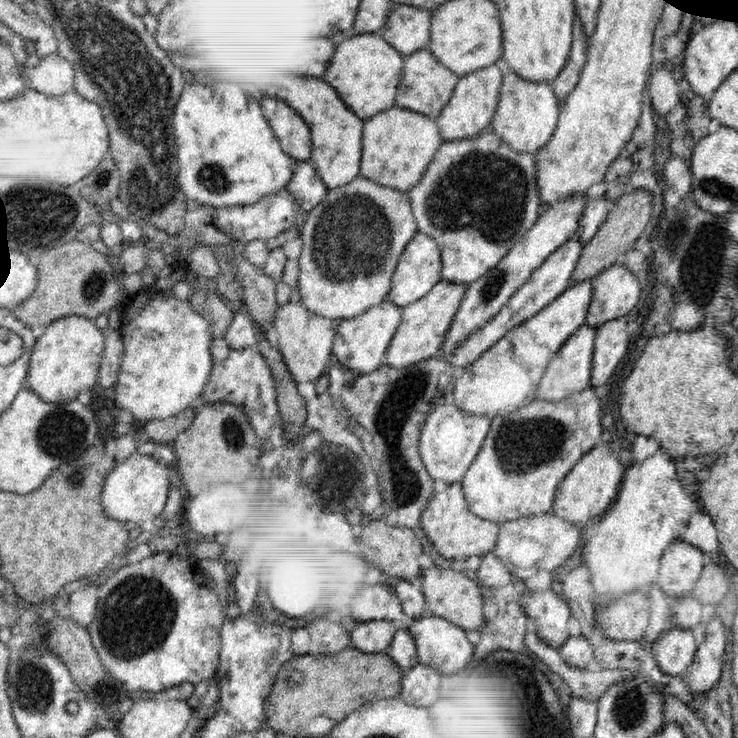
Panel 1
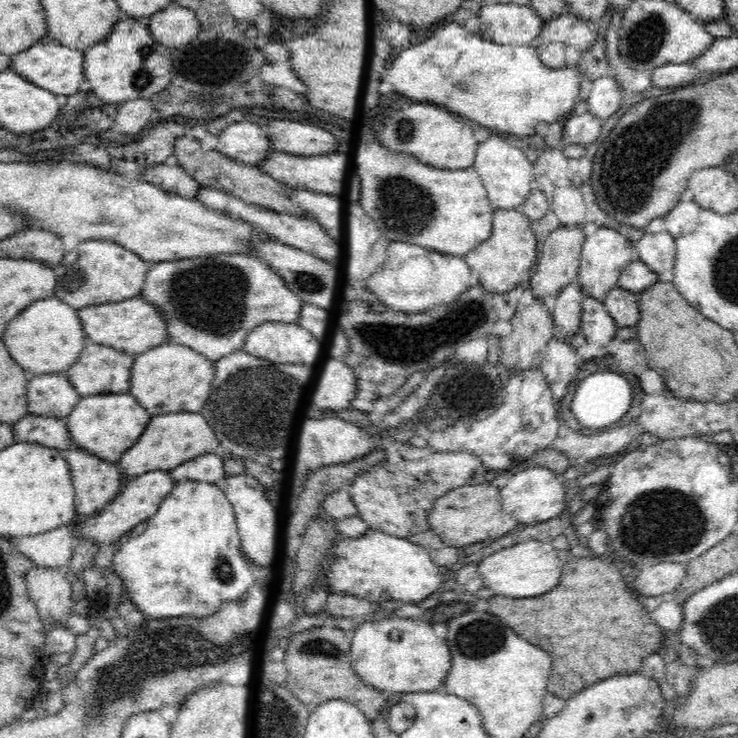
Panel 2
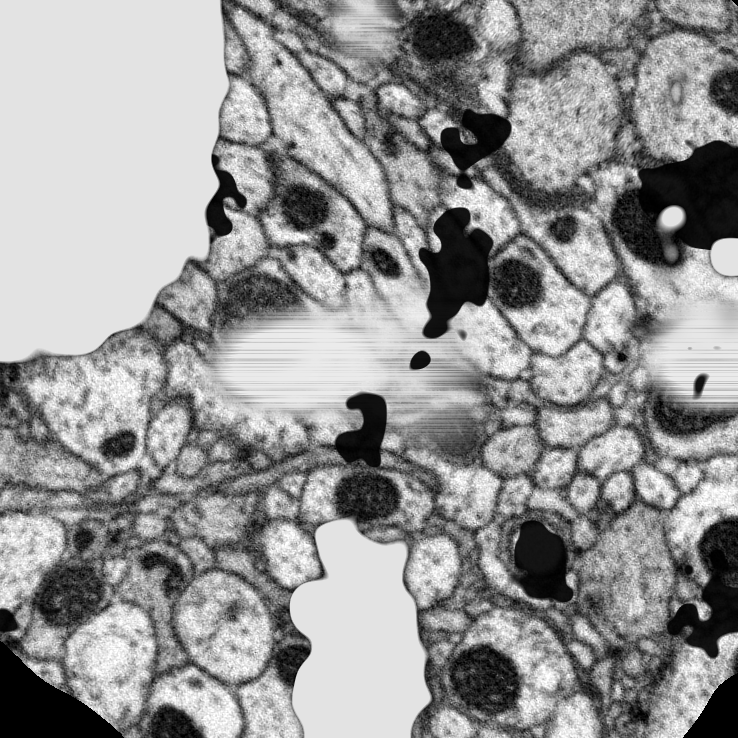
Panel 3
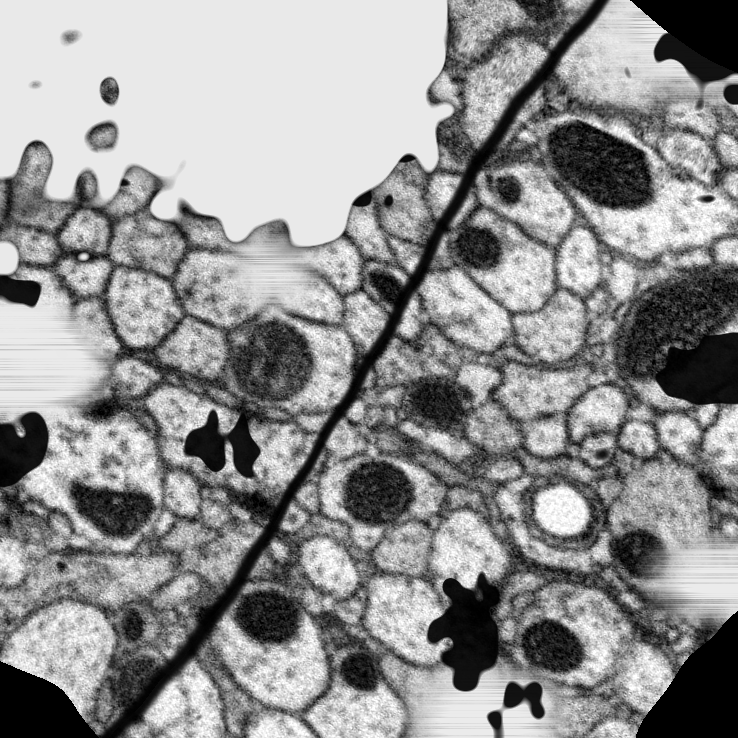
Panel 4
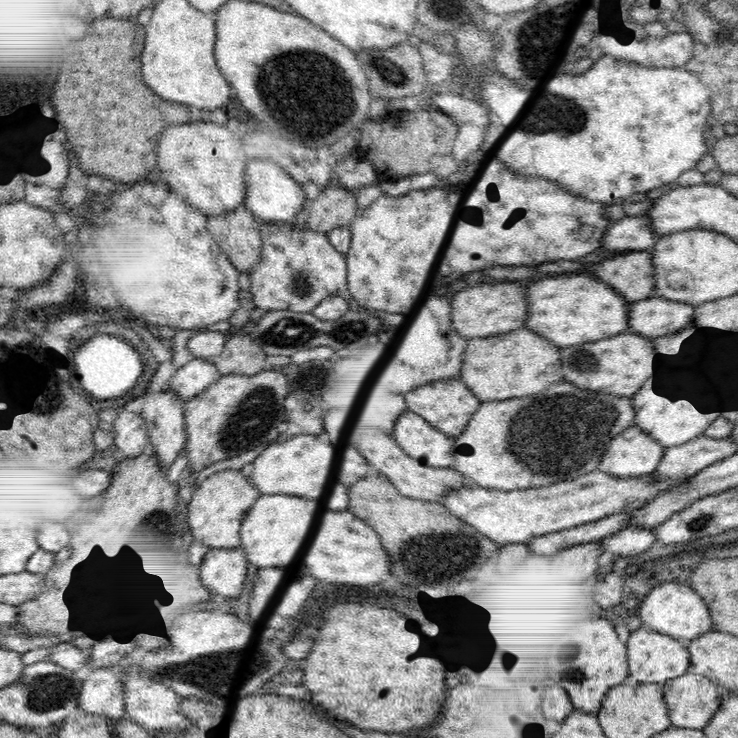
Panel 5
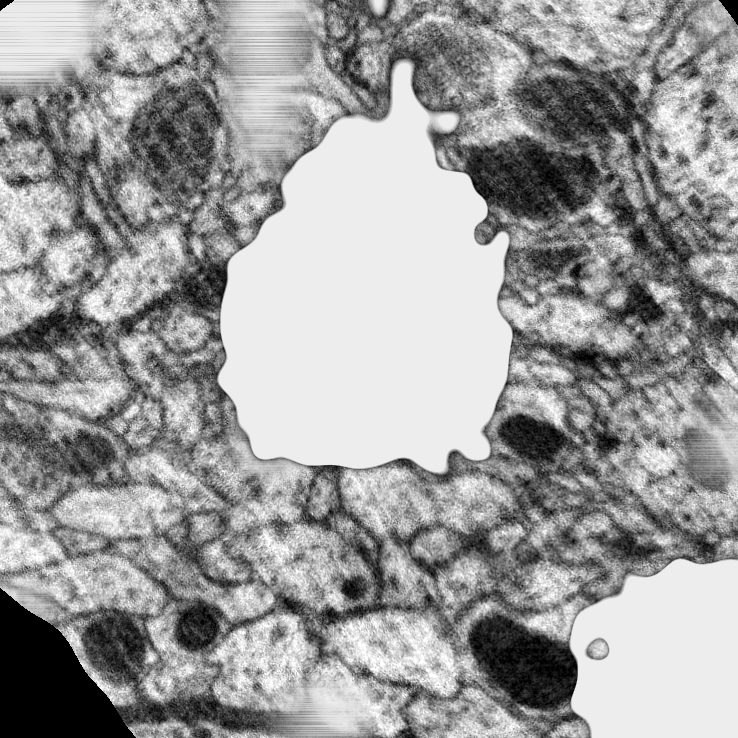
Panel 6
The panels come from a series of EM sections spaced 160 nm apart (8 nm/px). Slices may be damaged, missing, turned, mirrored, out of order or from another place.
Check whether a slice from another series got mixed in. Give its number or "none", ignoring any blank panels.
6

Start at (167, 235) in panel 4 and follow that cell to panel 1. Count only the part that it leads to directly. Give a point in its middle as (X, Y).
(427, 85)

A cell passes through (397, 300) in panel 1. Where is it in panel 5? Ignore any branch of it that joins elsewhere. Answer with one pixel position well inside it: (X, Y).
(447, 405)

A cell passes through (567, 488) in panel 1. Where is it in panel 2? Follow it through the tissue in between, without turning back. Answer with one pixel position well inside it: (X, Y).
(427, 133)

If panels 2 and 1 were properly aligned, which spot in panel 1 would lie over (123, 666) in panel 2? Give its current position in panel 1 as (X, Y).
(131, 64)

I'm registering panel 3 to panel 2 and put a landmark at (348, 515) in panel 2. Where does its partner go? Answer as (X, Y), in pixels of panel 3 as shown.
(285, 487)

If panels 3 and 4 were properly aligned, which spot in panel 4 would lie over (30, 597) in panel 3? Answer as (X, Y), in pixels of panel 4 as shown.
(100, 682)

